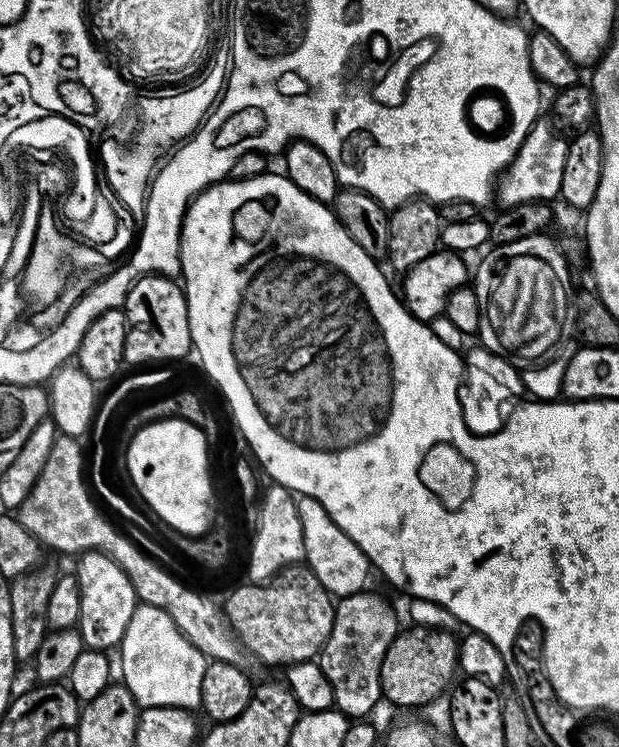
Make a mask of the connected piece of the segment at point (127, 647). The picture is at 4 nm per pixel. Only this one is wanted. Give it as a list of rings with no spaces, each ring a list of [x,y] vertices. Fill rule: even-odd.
[[[137,603],[134,614],[128,623],[126,634],[120,639],[120,668],[124,671],[123,687],[128,689],[137,705],[144,708],[200,708],[202,694],[202,674],[209,666],[205,656],[193,646],[176,628],[176,623],[160,608]]]

